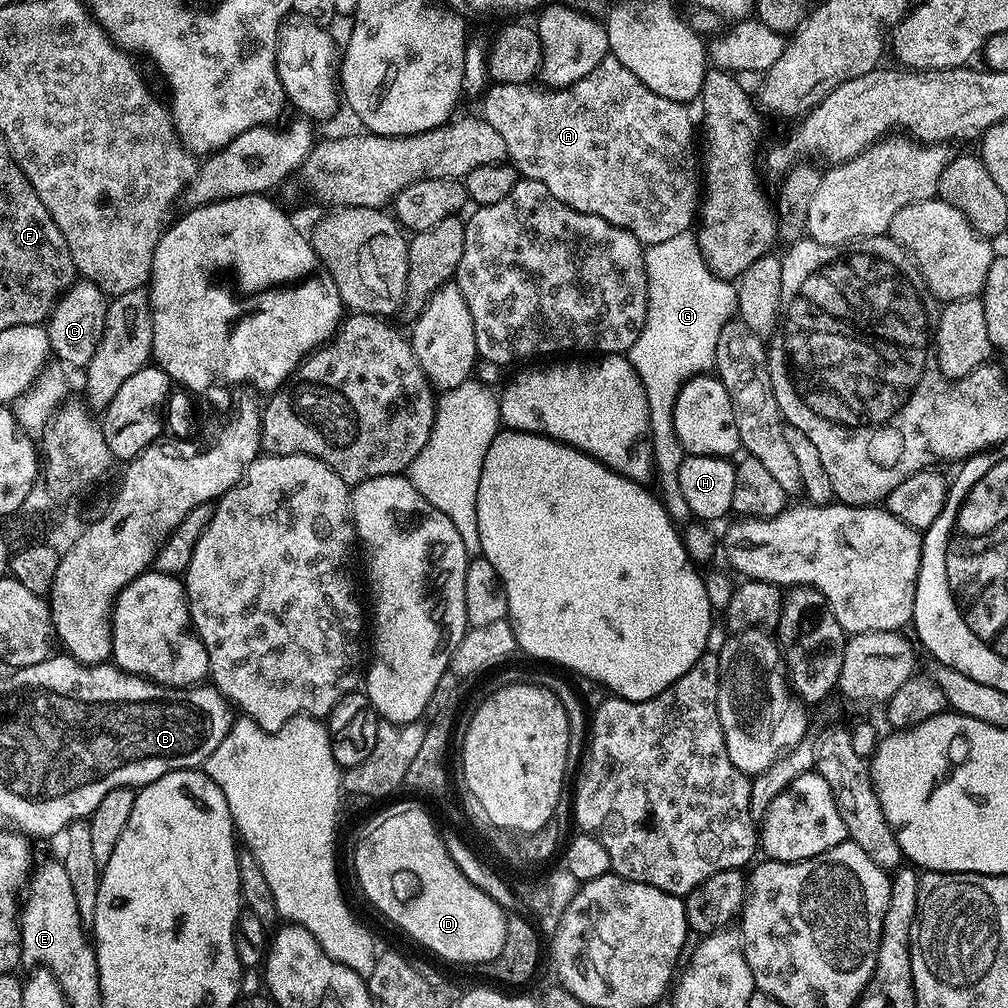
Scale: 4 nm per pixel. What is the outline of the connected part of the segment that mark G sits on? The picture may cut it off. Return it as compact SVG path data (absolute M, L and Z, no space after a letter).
M692 230L677 234L667 242L647 245L644 249L644 265L648 283L646 322L638 334L638 342L634 342L634 346L626 355L646 390L646 402L650 406L652 462L655 483L660 483L660 502L673 524L683 526L687 520L693 519L693 515L690 506L686 504L685 495L682 494L681 483L678 482L678 470L681 469L686 453L682 442L678 442L678 434L674 430L674 402L687 380L691 380L693 376L711 373L715 369L718 334L724 323L733 319L736 312L736 290L725 277L716 276L708 269L700 253L696 233Z

